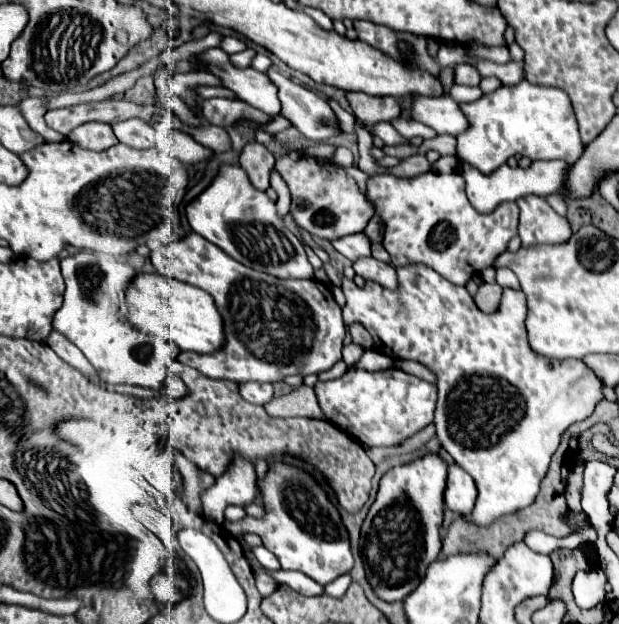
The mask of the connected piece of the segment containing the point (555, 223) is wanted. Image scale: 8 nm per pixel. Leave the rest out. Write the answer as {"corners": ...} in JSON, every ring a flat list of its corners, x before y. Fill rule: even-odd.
{"corners":[[537,195,521,197,521,199,517,199,517,205,521,209,521,215,519,215,519,237,521,237,523,247,537,245,537,243,565,243,571,237,571,227,567,223,567,219,557,215,543,197,537,197]]}

